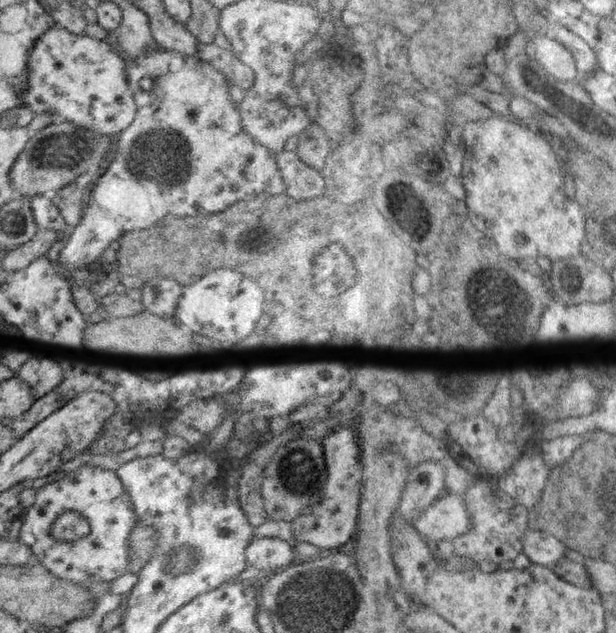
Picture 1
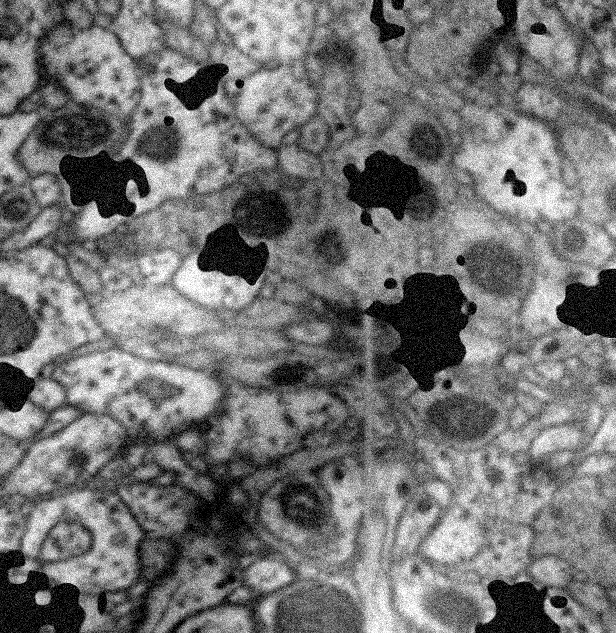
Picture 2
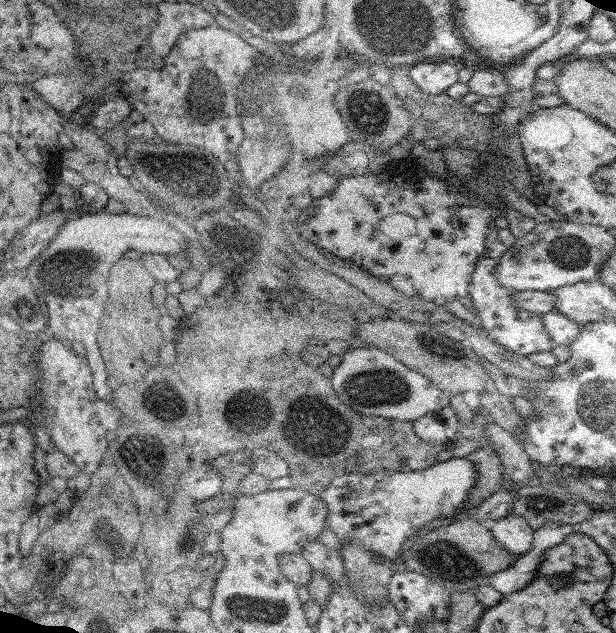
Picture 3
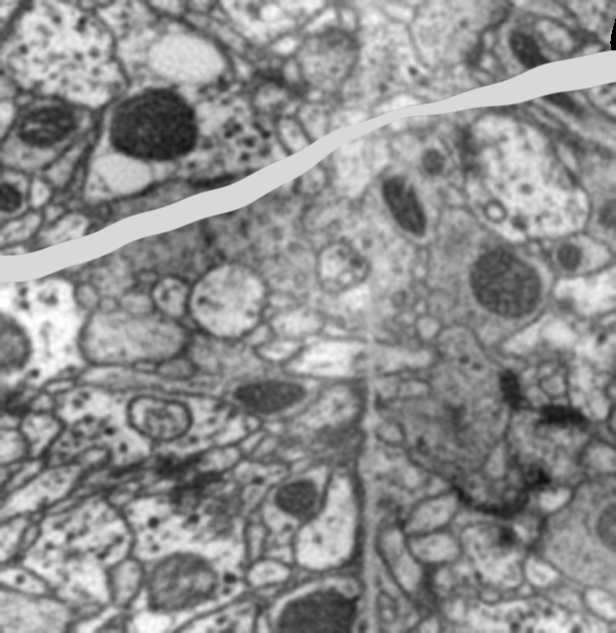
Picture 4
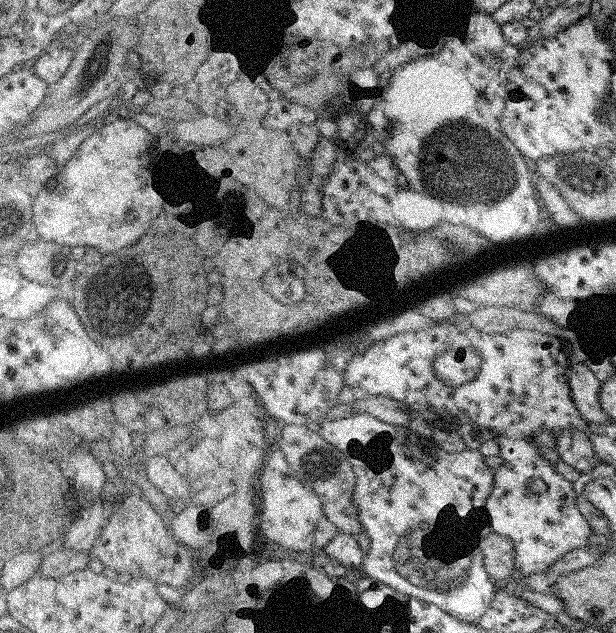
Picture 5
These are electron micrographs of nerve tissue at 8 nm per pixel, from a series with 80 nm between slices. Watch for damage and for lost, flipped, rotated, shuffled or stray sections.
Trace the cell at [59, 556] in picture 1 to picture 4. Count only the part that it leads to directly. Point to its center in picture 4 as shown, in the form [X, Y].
[77, 547]

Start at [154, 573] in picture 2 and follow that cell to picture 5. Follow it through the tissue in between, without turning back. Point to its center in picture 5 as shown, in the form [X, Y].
[498, 552]

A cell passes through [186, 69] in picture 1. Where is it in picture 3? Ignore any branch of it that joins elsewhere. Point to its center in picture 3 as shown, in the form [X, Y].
[379, 510]

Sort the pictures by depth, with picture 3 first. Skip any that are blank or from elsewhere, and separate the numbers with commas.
3, 2, 1, 4, 5

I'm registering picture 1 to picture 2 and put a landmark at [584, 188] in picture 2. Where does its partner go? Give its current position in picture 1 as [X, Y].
[583, 216]

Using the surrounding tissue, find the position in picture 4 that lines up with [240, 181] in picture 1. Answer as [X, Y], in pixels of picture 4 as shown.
[237, 151]

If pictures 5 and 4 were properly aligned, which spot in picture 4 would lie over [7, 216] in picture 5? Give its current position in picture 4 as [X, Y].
[615, 215]

